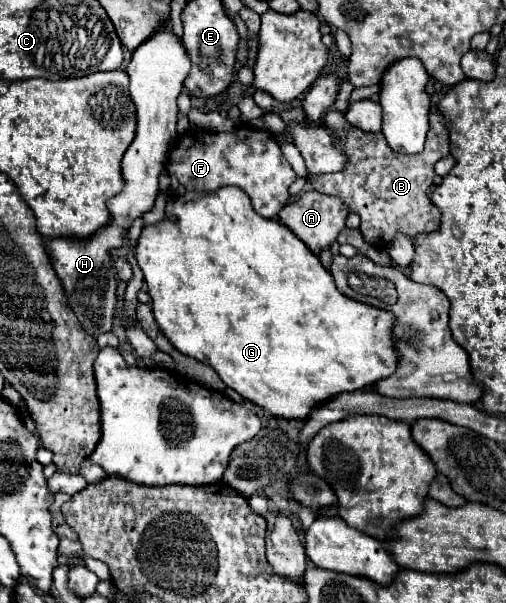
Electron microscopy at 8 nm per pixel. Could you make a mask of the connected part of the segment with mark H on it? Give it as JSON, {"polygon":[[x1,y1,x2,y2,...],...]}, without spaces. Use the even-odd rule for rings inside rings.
{"polygon":[[164,26,148,42,136,48,126,72,130,76,130,96,132,102,136,104,138,128,134,142,130,144,130,148,122,158,124,188,118,196,110,198,106,204,110,210,110,222,84,240,52,238,44,242,46,252,50,256,50,264,62,282,66,304,76,314,82,330,94,338,112,330,116,302,118,302,116,272,114,266,110,264,112,252,122,246,132,222,140,218,144,212,150,212,154,208,154,200,158,196,158,176,166,164,168,152,176,138,176,114,178,114,176,98,182,92,188,70,190,62,188,56,184,54,184,46,172,34,170,26]]}

